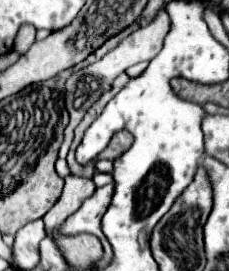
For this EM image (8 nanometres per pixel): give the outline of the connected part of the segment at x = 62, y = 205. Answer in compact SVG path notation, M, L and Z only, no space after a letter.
M68 176L66 184L64 184L64 192L60 196L60 200L46 212L46 216L42 218L48 230L56 230L58 224L62 224L70 214L74 214L82 202L94 194L94 182L88 178L78 178L78 176Z

